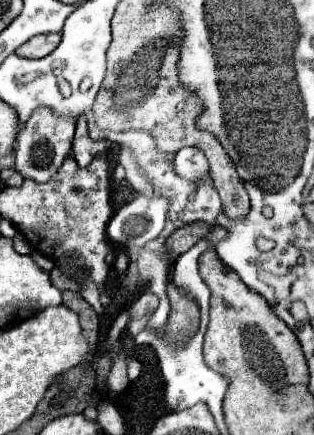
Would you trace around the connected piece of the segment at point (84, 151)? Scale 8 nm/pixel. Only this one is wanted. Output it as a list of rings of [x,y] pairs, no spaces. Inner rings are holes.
[[[80,116],[78,126],[76,126],[76,136],[74,136],[74,144],[72,144],[72,156],[76,158],[78,166],[88,166],[92,162],[92,158],[96,154],[100,154],[102,150],[108,148],[106,140],[92,140],[88,136],[88,124],[86,124],[86,116]]]

